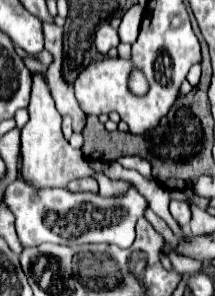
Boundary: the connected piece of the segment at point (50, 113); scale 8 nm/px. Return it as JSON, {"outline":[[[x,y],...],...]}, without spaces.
{"outline":[[[32,72],[32,102],[28,106],[28,114],[30,114],[30,120],[22,128],[22,150],[20,150],[22,152],[20,174],[24,176],[24,180],[28,184],[32,184],[34,188],[66,186],[74,178],[94,176],[98,180],[98,184],[100,184],[102,194],[116,196],[116,194],[126,192],[126,188],[130,186],[128,182],[110,180],[104,174],[94,174],[90,170],[90,166],[88,166],[88,160],[84,160],[82,152],[70,148],[70,144],[66,142],[66,138],[62,134],[62,116],[58,114],[58,110],[54,106],[48,82],[46,82],[42,72]]]}

